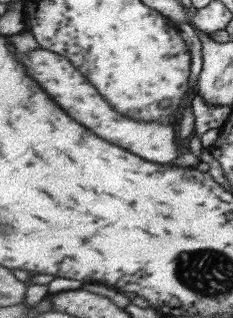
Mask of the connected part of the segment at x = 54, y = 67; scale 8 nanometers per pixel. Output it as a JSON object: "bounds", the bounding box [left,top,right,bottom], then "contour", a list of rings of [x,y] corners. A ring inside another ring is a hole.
{"bounds":[19,49,179,163],"contour":[[[35,49],[31,51],[31,57],[19,55],[19,59],[27,67],[29,75],[37,79],[37,83],[41,83],[41,87],[45,87],[45,91],[49,91],[49,95],[53,95],[53,99],[57,99],[57,103],[61,103],[61,107],[69,115],[73,115],[73,119],[77,119],[79,123],[85,123],[85,127],[97,131],[97,135],[101,135],[103,139],[109,139],[111,143],[117,143],[121,147],[129,147],[129,151],[133,151],[135,155],[141,155],[143,159],[153,159],[153,163],[171,163],[179,155],[179,143],[177,143],[177,133],[173,125],[147,123],[147,121],[137,123],[117,113],[115,109],[111,109],[109,101],[105,101],[103,95],[89,83],[89,79],[85,79],[71,65],[67,57],[45,49]]]}

